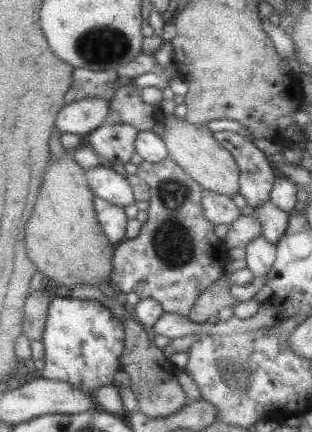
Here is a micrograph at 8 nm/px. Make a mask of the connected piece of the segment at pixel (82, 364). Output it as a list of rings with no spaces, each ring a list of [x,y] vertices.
[[[57,295],[48,307],[42,337],[45,364],[39,374],[47,379],[69,383],[93,396],[100,387],[114,383],[115,374],[122,367],[125,334],[121,319],[99,300]]]

